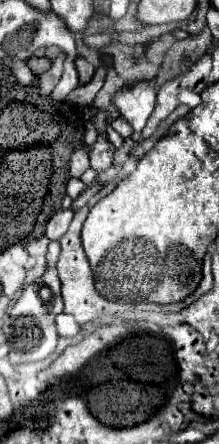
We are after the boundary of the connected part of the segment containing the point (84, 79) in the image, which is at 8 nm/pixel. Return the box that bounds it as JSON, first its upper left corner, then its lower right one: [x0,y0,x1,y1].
[75,57,95,85]

